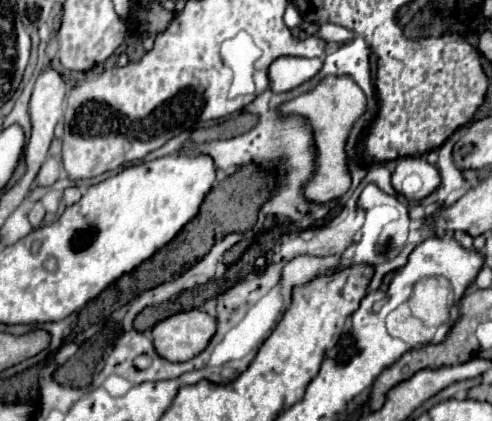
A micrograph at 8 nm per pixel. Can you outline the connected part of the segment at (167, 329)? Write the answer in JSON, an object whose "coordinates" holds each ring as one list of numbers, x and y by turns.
{"coordinates":[[194,308,178,312,152,328,152,342,158,356,170,362,184,362,200,354,216,332,216,320]]}

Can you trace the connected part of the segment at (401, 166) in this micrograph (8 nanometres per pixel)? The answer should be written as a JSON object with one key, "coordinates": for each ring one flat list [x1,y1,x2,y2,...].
{"coordinates":[[406,156,396,160,392,172,392,186,396,194,402,194,408,200,422,200,434,192,440,184,440,174,436,166,428,164,420,156]]}

